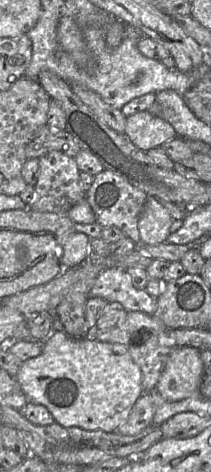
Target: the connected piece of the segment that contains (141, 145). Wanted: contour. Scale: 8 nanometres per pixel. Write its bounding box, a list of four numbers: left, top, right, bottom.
[124,111,177,153]

